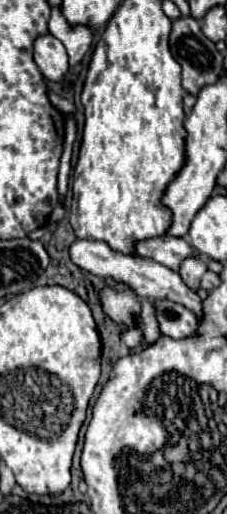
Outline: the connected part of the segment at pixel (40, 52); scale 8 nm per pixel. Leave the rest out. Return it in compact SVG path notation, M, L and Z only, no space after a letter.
M47 33L47 35L39 35L33 47L35 47L33 57L39 71L51 81L61 81L63 75L69 71L67 51L63 43Z

